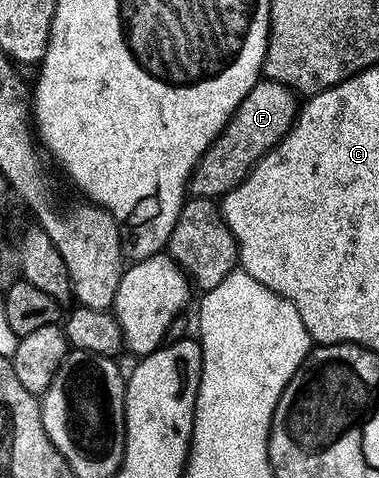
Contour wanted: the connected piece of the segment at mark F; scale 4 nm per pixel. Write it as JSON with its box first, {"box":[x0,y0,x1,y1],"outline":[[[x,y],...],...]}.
{"box":[189,78,298,199],"outline":[[[262,78],[243,97],[232,118],[201,156],[192,171],[189,193],[197,198],[219,199],[244,182],[252,167],[288,134],[298,113],[298,98],[288,86]]]}

